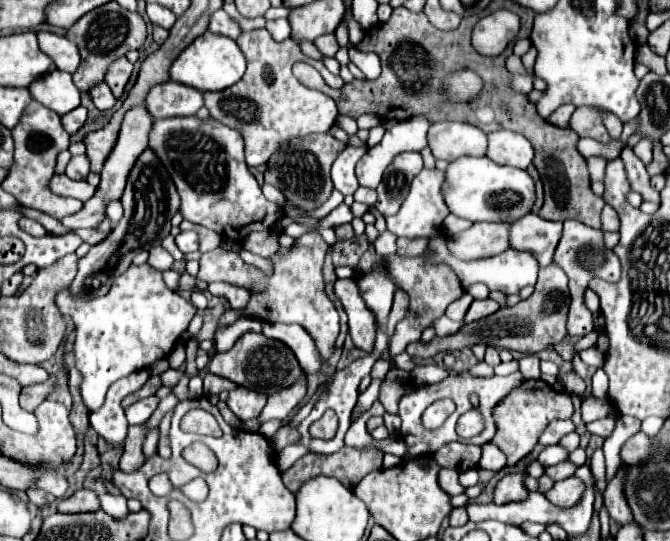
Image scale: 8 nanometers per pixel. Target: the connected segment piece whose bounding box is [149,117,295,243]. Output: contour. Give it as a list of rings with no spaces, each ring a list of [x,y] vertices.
[[[157,119],[151,129],[149,143],[151,149],[159,153],[159,159],[167,165],[167,171],[177,185],[181,195],[179,211],[183,219],[209,227],[223,239],[241,243],[253,231],[269,231],[283,217],[287,217],[287,209],[295,207],[287,199],[283,203],[273,203],[263,197],[257,179],[245,163],[241,133],[215,119]]]

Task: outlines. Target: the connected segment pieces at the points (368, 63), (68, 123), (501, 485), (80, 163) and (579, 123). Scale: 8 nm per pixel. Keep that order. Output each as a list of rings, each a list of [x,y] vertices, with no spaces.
[[[351,45],[349,47],[349,59],[351,59],[351,63],[355,63],[363,71],[363,75],[367,79],[377,79],[379,77],[379,73],[381,73],[379,55],[375,55],[375,53],[363,53],[363,51],[359,51],[359,49],[355,49]]]
[[[77,107],[77,109],[73,109],[71,113],[65,113],[65,115],[61,117],[63,127],[65,127],[67,133],[71,133],[71,135],[77,133],[77,131],[83,127],[85,119],[87,119],[87,109],[85,109],[85,107]]]
[[[527,471],[507,473],[495,487],[493,503],[503,505],[503,503],[511,503],[511,501],[525,501],[529,495],[529,491],[525,487],[525,477],[527,477]]]
[[[75,155],[75,157],[71,157],[71,161],[69,161],[67,169],[65,169],[65,175],[67,175],[69,179],[83,181],[83,179],[87,179],[89,171],[91,171],[91,169],[89,169],[89,159],[87,159],[87,155]]]
[[[577,107],[571,117],[571,129],[580,137],[591,137],[597,141],[609,141],[609,133],[599,121],[599,113],[595,107]]]

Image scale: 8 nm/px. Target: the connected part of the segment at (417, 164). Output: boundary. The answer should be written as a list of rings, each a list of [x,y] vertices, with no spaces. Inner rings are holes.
[[[405,151],[391,161],[391,165],[383,173],[381,185],[377,187],[379,199],[375,207],[383,217],[395,215],[399,211],[403,199],[407,197],[407,189],[419,169],[423,169],[423,159],[415,151]]]

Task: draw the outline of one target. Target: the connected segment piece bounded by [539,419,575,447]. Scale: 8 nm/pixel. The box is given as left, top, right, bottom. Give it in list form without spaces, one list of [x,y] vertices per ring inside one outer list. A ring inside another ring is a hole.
[[[565,419],[565,421],[551,421],[551,423],[545,427],[545,431],[541,433],[539,445],[543,445],[543,447],[555,445],[555,443],[559,443],[567,433],[571,433],[573,429],[575,429],[575,425],[573,425],[571,419]]]

